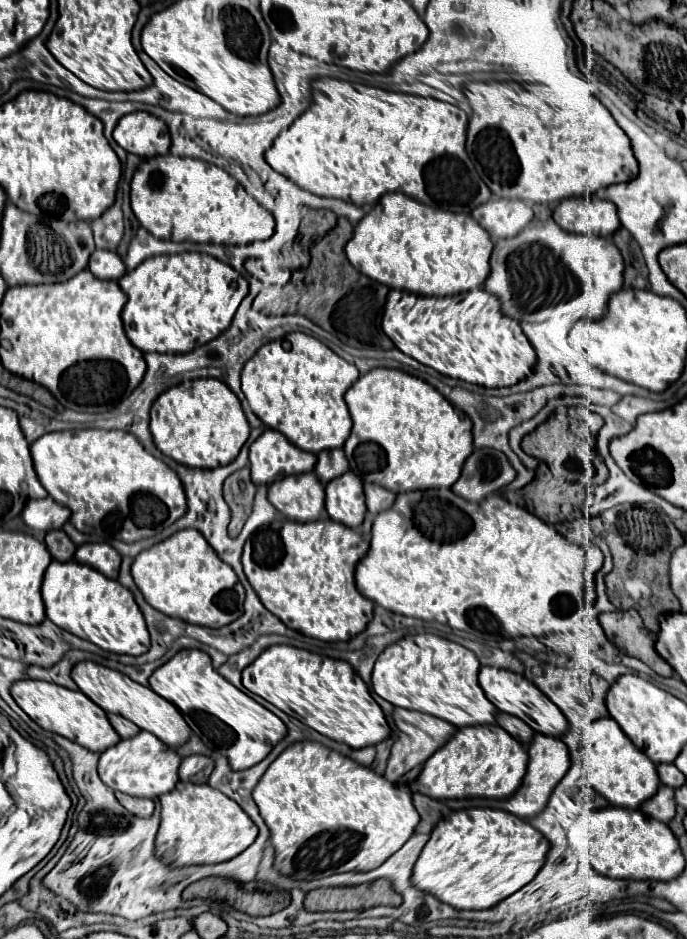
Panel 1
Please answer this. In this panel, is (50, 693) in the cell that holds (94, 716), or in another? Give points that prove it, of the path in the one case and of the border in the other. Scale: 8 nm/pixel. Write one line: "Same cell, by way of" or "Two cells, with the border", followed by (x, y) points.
Same cell, by way of (72, 707)

